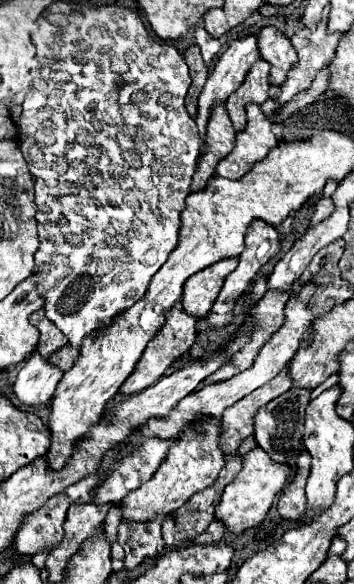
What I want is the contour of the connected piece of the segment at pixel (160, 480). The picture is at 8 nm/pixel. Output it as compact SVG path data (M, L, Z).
M198 419L196 423L188 425L176 445L172 445L168 451L168 457L164 459L164 465L160 465L158 473L154 473L148 481L144 481L144 485L120 501L122 519L146 523L160 513L170 515L172 511L180 509L194 493L200 493L212 485L224 467L224 455L220 453L220 431L220 421L216 419Z

